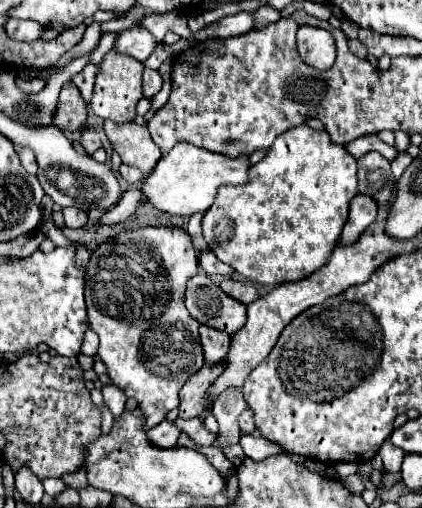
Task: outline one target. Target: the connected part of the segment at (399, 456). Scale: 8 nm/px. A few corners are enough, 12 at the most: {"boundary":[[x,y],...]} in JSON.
{"boundary":[[392,443],[380,447],[378,455],[388,473],[400,471],[404,453]]}

